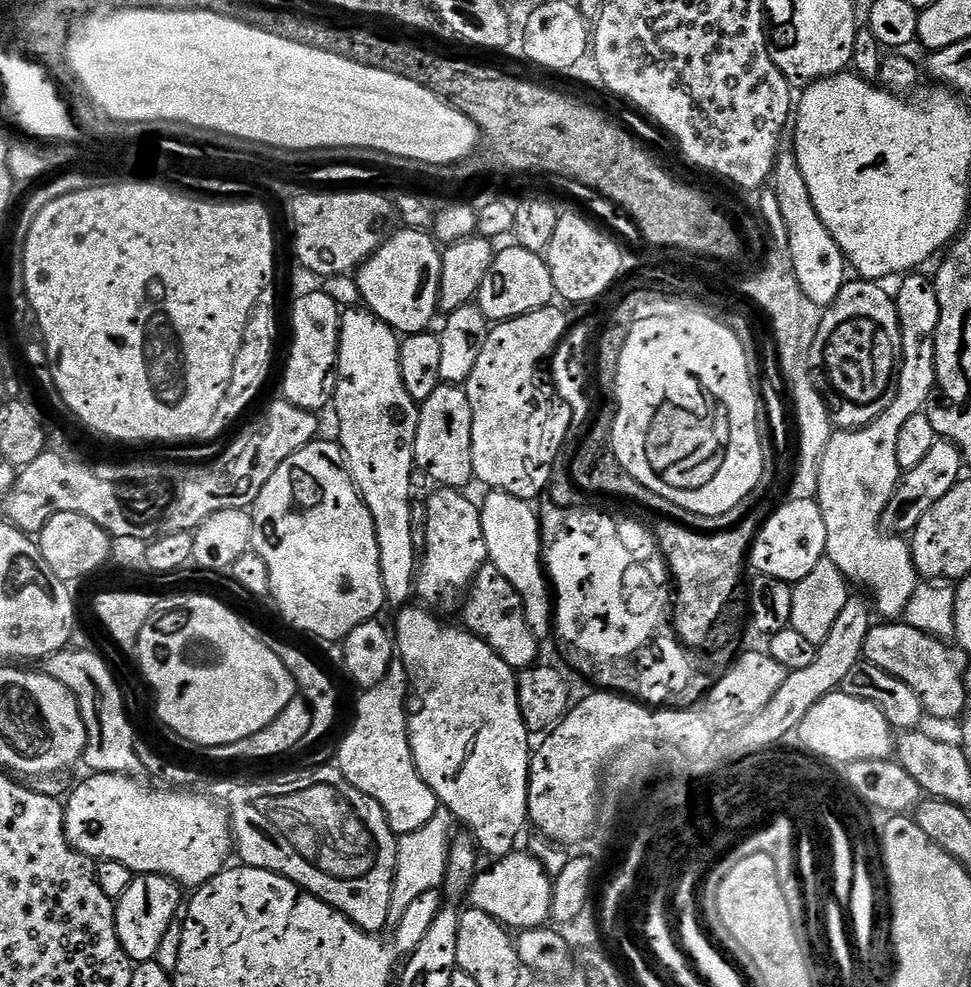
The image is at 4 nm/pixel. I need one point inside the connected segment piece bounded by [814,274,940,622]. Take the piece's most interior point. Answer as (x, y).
(859, 472)

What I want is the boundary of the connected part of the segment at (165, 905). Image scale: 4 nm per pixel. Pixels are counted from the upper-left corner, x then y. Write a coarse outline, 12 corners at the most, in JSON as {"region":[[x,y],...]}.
{"region":[[136,874],[115,901],[133,965],[156,959],[182,908],[169,876]]}

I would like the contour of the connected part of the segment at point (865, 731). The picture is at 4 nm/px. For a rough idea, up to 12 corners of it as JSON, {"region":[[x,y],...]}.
{"region":[[831,692],[798,737],[833,765],[886,760],[894,729],[870,702]]}

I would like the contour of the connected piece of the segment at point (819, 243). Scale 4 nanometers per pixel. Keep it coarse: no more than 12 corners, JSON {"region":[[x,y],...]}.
{"region":[[795,151],[770,187],[789,235],[786,255],[809,305],[823,310],[849,279],[822,226]]}

